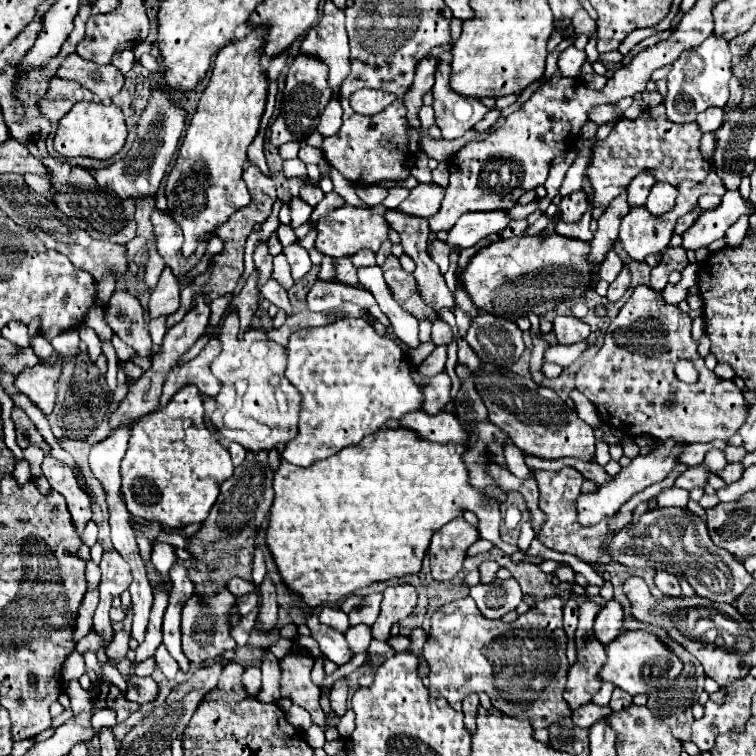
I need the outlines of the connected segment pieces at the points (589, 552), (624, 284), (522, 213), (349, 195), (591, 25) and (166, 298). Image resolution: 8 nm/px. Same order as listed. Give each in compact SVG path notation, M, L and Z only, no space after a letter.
M562 468L560 472L534 472L536 482L540 486L540 508L546 514L546 524L538 536L538 540L552 550L558 552L570 552L578 556L580 560L594 564L602 556L602 546L606 544L608 536L612 534L608 530L608 520L604 524L596 524L596 528L580 528L576 524L576 496L580 494L582 476L574 468Z
M624 266L622 272L620 272L620 276L610 284L606 298L608 298L610 302L618 302L618 300L624 296L624 292L628 290L628 286L630 286L630 272L628 272L628 268Z
M538 200L530 202L530 204L526 204L526 206L516 204L516 206L512 206L510 210L506 210L506 214L508 214L512 220L518 220L518 218L528 218L532 212L536 212L536 208L538 208Z
M332 168L329 172L329 177L331 178L334 188L333 190L341 196L346 203L352 206L364 206L368 208L365 204L361 202L356 194L356 187L352 182L348 182L340 172Z
M581 9L572 18L573 31L576 35L586 34L591 36L597 28L597 22L593 20L587 11Z
M164 268L158 286L150 294L148 302L148 318L170 316L180 308L180 286L178 278L172 274L170 268Z

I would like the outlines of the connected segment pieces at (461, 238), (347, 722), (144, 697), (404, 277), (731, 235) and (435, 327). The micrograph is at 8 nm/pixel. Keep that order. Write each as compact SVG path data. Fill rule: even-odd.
M476 212L476 214L464 214L456 222L454 228L448 230L446 244L456 248L468 248L474 246L478 240L502 232L510 218L504 212Z
M348 710L348 712L340 718L340 722L338 722L338 732L340 732L342 738L348 738L348 736L354 732L354 712L352 712L352 710Z
M132 676L128 680L128 690L126 690L126 700L130 702L138 702L138 704L146 704L156 700L158 696L158 684L152 678L140 678L140 676Z
M402 268L386 270L384 278L386 278L388 286L394 290L394 296L398 296L398 300L406 300L408 296L416 294L416 282L412 280L412 274L404 272Z
M740 216L738 222L728 228L728 232L724 236L726 238L726 244L740 244L740 240L746 234L746 230L748 230L748 216Z
M438 320L432 324L432 342L436 346L442 346L442 344L448 346L452 342L452 328L444 320Z

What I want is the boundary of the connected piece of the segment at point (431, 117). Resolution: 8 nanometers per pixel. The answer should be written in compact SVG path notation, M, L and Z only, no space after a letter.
M423 105L419 111L419 119L421 121L422 132L427 133L428 128L435 124L435 114L432 106Z

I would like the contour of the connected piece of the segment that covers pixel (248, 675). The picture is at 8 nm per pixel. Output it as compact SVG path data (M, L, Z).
M255 666L246 668L242 678L242 684L246 690L247 696L255 697L261 690L261 668Z

